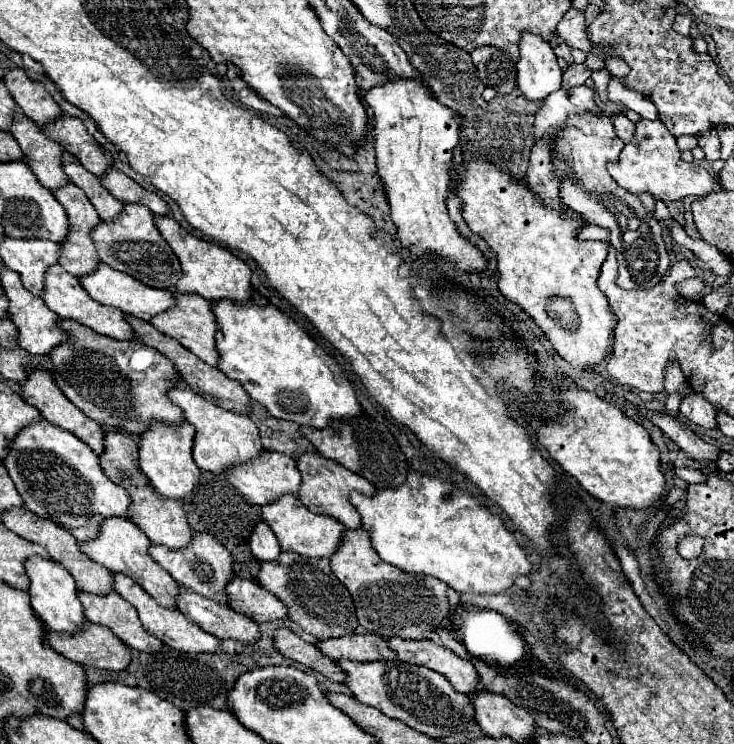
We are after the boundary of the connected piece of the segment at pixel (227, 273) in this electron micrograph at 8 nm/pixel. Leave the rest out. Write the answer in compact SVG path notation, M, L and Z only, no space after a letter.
M156 217L156 227L160 229L166 243L172 247L176 257L180 259L182 277L176 283L178 293L198 293L210 303L216 303L222 299L228 299L234 303L246 303L252 299L252 285L250 285L252 273L250 273L250 267L242 259L238 259L230 251L210 241L190 235L172 217Z

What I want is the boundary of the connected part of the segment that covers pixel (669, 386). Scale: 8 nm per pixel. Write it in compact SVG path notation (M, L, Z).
M670 363L666 367L666 381L664 381L664 389L666 389L666 395L674 395L674 393L682 393L684 397L690 395L692 391L688 389L688 383L686 383L686 377L682 375L680 367L676 363Z

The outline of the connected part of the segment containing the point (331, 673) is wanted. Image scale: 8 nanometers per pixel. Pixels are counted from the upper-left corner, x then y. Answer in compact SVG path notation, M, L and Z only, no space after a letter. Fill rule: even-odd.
M278 629L274 639L276 639L276 649L284 657L294 659L294 661L298 661L298 663L302 663L302 665L322 673L330 681L336 681L336 683L344 683L346 681L348 675L346 675L346 671L336 661L332 661L330 657L320 653L320 649L316 645L302 641L290 629Z

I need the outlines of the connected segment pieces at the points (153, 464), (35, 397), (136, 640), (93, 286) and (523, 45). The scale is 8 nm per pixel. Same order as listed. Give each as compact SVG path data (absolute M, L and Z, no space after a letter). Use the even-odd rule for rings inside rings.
M154 423L152 429L148 429L148 433L142 433L140 437L140 467L148 477L150 485L166 499L182 501L190 497L200 483L200 467L196 467L192 459L194 437L196 435L190 423L168 427L162 423Z
M36 367L28 369L28 381L22 385L20 395L24 397L26 403L34 405L48 423L52 423L52 425L56 425L56 427L60 427L60 429L64 429L64 431L70 431L70 433L76 435L80 441L84 441L86 445L90 445L90 449L94 449L96 455L102 455L102 453L104 453L104 437L106 437L106 433L104 433L102 425L96 425L96 421L90 421L88 417L84 417L84 413L80 413L80 411L64 397L64 393L58 389L58 385L56 385L54 379L52 379L52 373L48 373L46 369L36 369Z
M80 591L78 597L84 605L86 619L110 627L116 637L128 643L128 647L144 653L156 653L162 649L162 643L140 625L136 609L132 609L132 605L128 605L128 601L124 601L118 593L90 595Z
M104 263L98 265L98 269L92 275L80 277L80 283L88 291L88 295L92 299L96 299L98 303L104 303L104 305L110 305L110 307L118 307L120 311L124 311L124 313L128 313L132 317L144 319L144 321L150 321L154 315L158 315L162 311L168 311L168 309L172 309L176 305L174 293L170 289L154 289L154 287L148 287L148 285L132 279L130 275L124 275L120 271L110 269Z
M520 33L518 87L530 101L542 101L560 89L562 69L548 41L536 33Z

